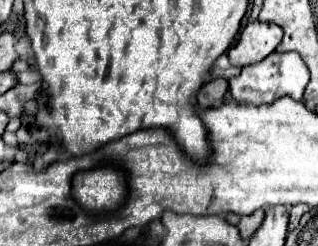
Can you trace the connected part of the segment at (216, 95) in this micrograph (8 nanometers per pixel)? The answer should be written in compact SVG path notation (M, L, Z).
M211 79L205 87L203 93L197 97L199 99L199 107L211 107L213 103L219 103L227 93L227 81L225 79Z

